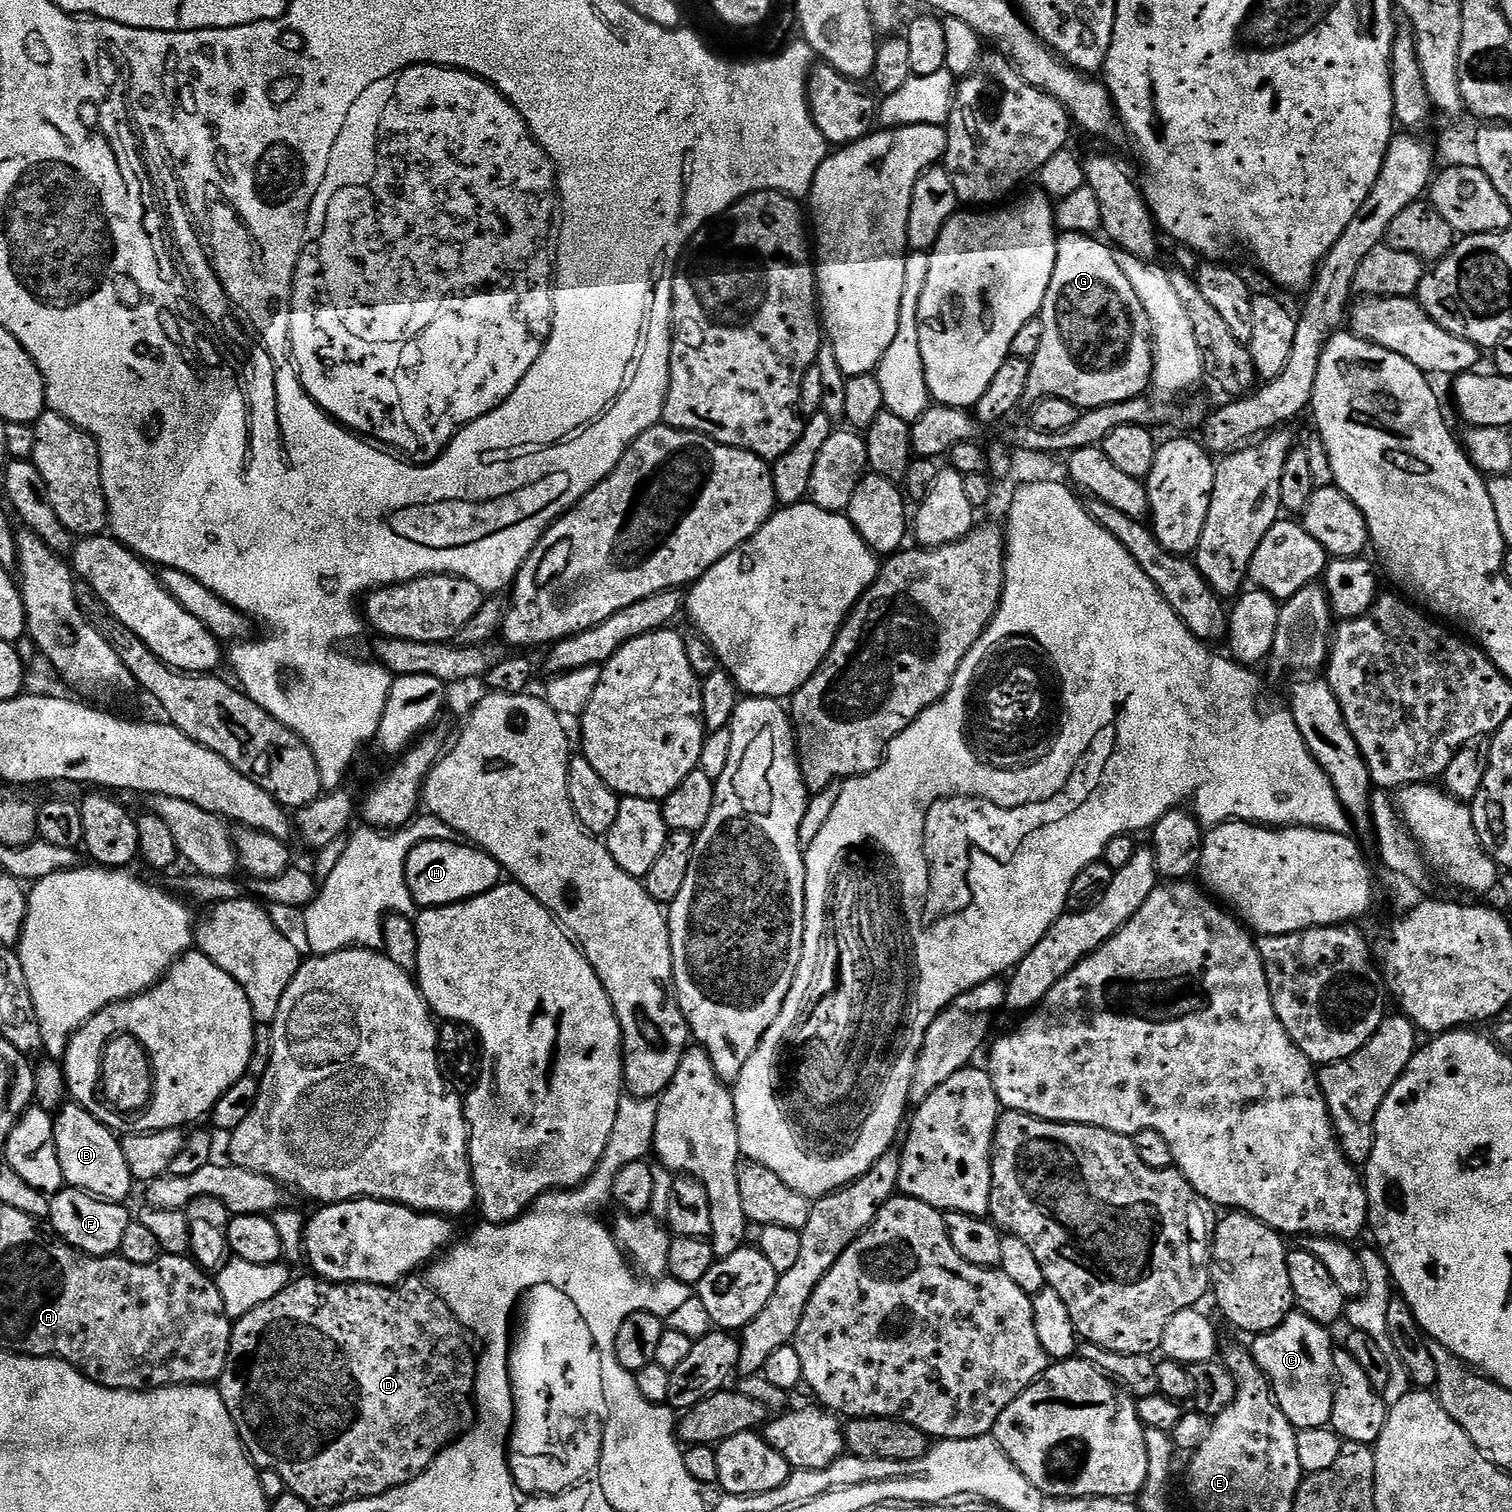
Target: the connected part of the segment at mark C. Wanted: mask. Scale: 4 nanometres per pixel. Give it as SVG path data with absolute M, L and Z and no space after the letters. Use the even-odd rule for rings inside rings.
M1293 1310L1277 1328L1259 1333L1250 1344L1256 1364L1266 1374L1268 1385L1276 1395L1282 1414L1297 1430L1326 1428L1332 1422L1332 1398L1337 1349L1332 1348L1332 1336L1327 1327L1306 1313Z

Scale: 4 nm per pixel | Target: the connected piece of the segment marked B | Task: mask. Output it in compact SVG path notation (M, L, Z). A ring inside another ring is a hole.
M75 1102L65 1103L55 1113L52 1125L65 1185L109 1202L127 1201L134 1181L130 1174L130 1166L126 1166L126 1154L122 1154L117 1133L98 1122L96 1116Z

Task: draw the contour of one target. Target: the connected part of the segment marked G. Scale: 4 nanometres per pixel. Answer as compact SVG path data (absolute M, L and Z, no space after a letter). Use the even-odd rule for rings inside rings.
M1064 232L1056 241L1054 274L1038 317L1042 322L1042 346L1038 346L1038 354L1030 361L1030 382L1024 395L1029 405L1046 398L1062 398L1087 410L1133 400L1149 391L1154 367L1154 333L1148 311L1130 278L1126 278L1118 256L1116 260L1117 253L1103 239L1096 239L1100 238L1083 232Z

